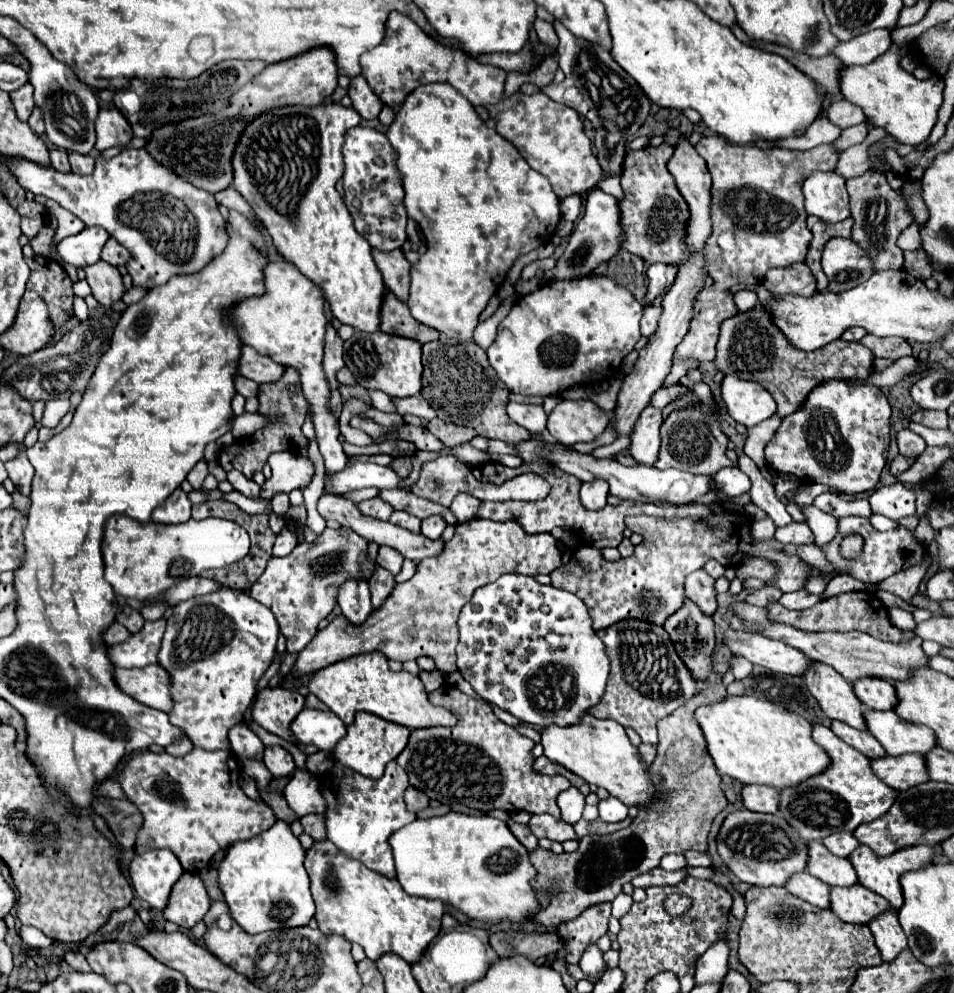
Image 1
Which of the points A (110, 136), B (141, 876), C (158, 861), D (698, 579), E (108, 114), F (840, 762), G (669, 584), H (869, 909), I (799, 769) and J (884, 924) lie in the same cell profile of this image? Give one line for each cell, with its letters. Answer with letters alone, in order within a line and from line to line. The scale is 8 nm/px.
A E
B C
D
F
G
H
I
J

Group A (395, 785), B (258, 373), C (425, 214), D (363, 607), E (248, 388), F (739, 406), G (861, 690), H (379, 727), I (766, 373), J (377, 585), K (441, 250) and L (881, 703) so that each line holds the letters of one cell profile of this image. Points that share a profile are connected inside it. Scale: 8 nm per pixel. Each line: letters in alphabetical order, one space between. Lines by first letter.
A
B
C K
D
E
F
G L
H
I
J

